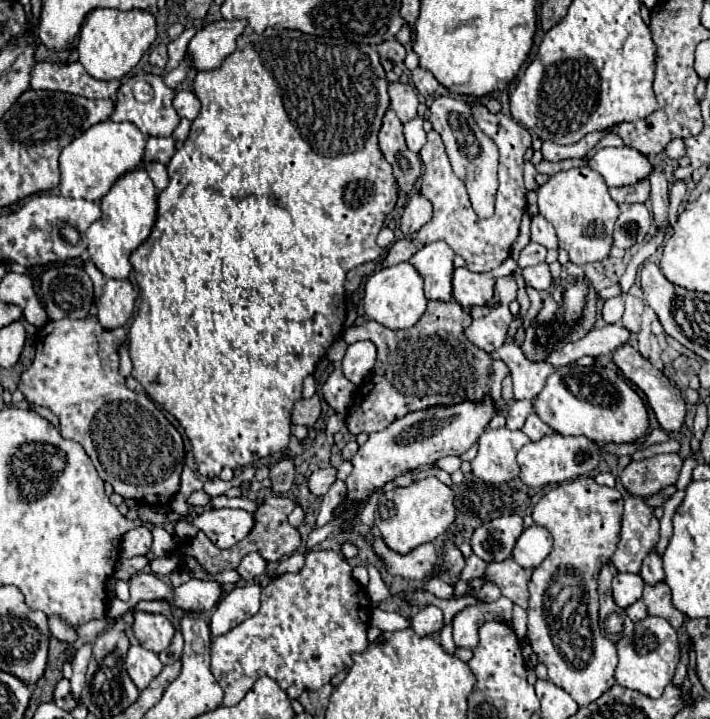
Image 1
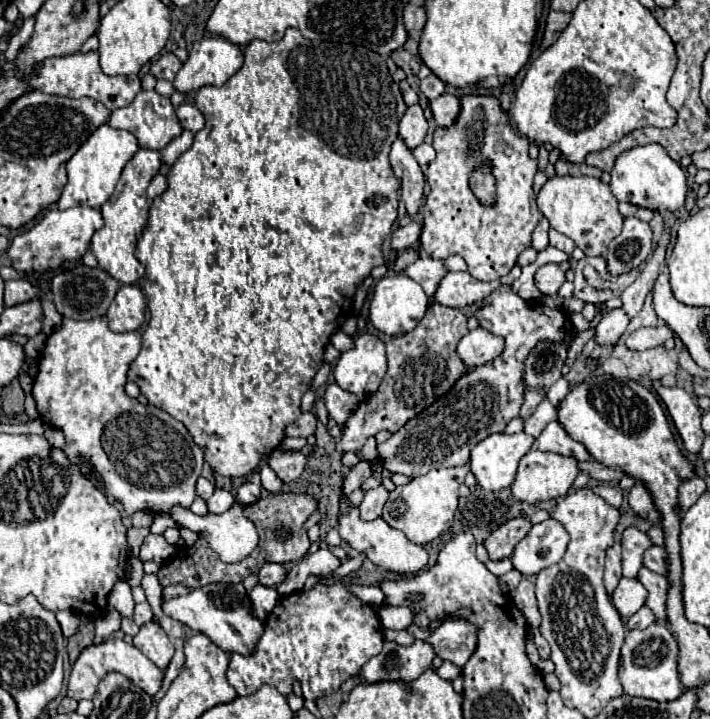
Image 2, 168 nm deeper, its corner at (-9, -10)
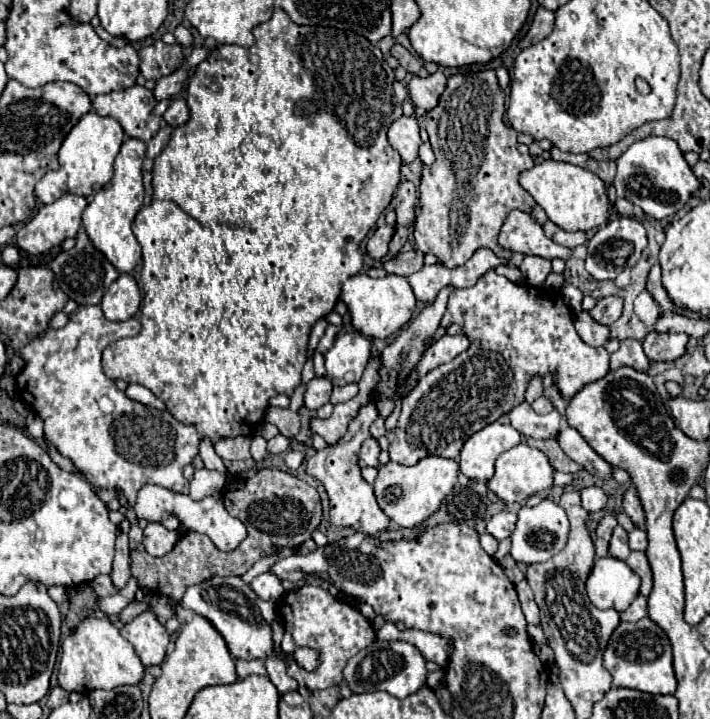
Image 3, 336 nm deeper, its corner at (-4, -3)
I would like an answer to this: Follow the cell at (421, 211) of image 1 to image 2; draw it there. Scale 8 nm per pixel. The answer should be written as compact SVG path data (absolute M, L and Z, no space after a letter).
M410 222L408 226L402 226L392 234L392 248L394 250L410 248L412 244L416 244L420 240L420 234L422 234L422 224Z

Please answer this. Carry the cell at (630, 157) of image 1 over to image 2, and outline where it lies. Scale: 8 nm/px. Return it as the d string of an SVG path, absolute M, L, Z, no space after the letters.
M648 144L648 146L636 146L630 148L626 152L622 152L616 162L614 168L610 170L610 188L612 194L620 200L620 202L630 202L642 208L650 208L650 210L680 210L684 206L686 200L686 178L682 168L666 154L666 150L658 144Z

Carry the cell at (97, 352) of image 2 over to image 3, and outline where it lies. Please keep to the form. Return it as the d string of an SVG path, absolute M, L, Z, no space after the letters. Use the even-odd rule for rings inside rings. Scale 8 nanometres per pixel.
M99 305L79 307L79 311L69 315L69 323L63 329L47 329L43 337L31 341L21 349L25 367L15 377L21 397L29 403L29 407L41 417L45 425L45 441L55 445L55 449L63 457L69 457L89 483L105 489L123 491L131 505L133 505L133 499L137 497L137 491L149 481L173 493L189 493L189 481L183 477L183 467L189 465L193 457L199 453L199 433L195 431L193 425L179 423L169 411L145 407L129 399L103 373L101 351L109 343L123 337L133 337L139 331L141 331L141 325L135 317L127 321L109 321L105 319ZM103 397L113 401L111 413L105 413L99 407L99 401Z

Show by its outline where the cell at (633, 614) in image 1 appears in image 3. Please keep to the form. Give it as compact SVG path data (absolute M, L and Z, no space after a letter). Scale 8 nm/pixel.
M637 595L637 599L621 613L621 621L635 623L635 621L639 621L643 617L647 617L647 599L643 595Z

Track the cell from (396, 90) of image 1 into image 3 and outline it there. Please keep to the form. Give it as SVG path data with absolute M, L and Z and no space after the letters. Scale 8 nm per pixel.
M399 117L389 127L389 143L395 151L399 151L403 163L413 163L417 159L417 151L421 145L419 139L419 125L415 117Z

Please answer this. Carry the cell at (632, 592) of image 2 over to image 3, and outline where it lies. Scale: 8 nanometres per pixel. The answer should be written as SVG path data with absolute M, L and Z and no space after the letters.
M611 555L595 559L585 583L589 601L597 609L615 609L619 613L633 603L639 587L641 577L625 561Z

